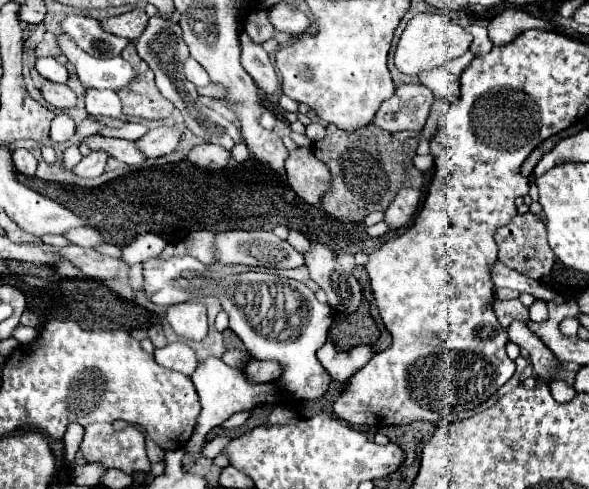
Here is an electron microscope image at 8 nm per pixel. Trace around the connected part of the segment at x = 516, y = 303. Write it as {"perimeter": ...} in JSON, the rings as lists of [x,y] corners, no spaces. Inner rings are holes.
{"perimeter":[[[496,299],[494,301],[494,309],[496,309],[496,317],[498,317],[498,321],[500,321],[500,325],[504,329],[508,329],[508,325],[512,321],[522,321],[522,323],[528,323],[530,321],[528,307],[524,307],[520,303],[520,299],[510,299],[510,301]]]}

